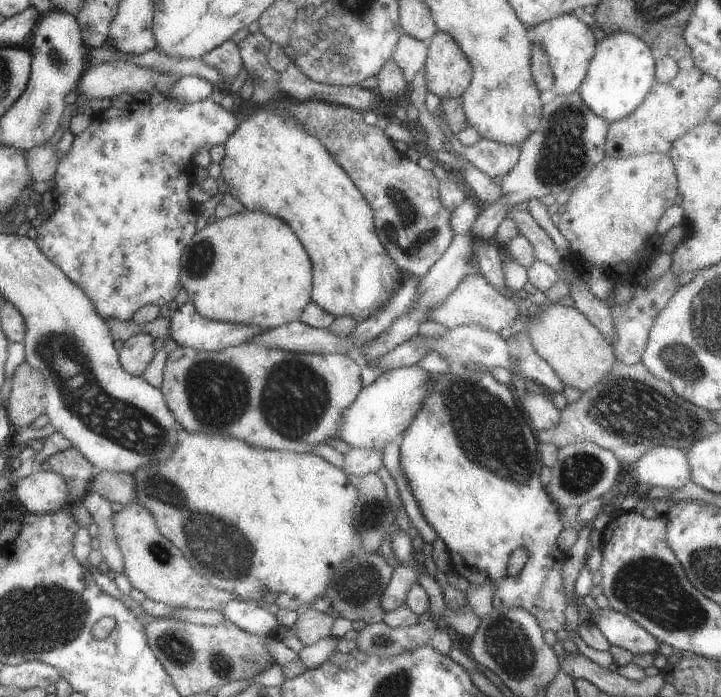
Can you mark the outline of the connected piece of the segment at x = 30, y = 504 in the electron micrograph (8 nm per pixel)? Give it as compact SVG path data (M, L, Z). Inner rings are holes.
M34 468L32 473L12 483L17 500L36 515L54 513L69 506L66 482L57 473Z

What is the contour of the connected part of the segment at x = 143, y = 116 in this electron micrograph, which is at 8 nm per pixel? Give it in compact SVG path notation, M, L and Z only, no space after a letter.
M203 99L194 103L183 104L177 101L167 101L165 100L160 104L149 104L148 101L134 101L127 108L117 109L114 107L106 108L102 111L97 112L87 124L87 127L79 134L75 135L72 140L72 145L69 147L69 150L61 157L58 158L54 173L54 187L49 191L49 194L52 195L53 201L55 202L53 212L51 212L49 218L42 224L39 225L36 229L36 236L34 238L35 244L40 248L41 252L43 252L44 256L47 257L57 268L73 283L76 284L84 293L85 296L91 301L93 308L96 310L96 313L103 319L107 320L108 318L116 318L120 321L126 321L131 319L131 315L135 310L141 308L141 306L145 306L145 304L156 304L160 307L162 304L166 304L170 300L173 300L174 296L177 294L177 291L181 288L180 286L180 278L179 278L179 261L183 248L187 242L189 242L190 236L195 234L195 220L196 220L196 204L191 202L189 197L187 197L187 189L190 185L193 184L192 173L193 173L193 159L192 156L197 153L201 148L206 148L209 150L212 146L223 144L229 135L236 129L238 125L238 120L235 119L235 116L231 113L231 111L223 109L221 105L217 103L213 103L211 99Z

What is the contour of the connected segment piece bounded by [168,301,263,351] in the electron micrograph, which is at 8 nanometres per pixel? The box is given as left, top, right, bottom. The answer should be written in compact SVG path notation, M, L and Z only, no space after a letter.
M191 301L177 307L169 316L168 337L177 345L216 351L245 343L263 329L249 325L210 321L194 311Z

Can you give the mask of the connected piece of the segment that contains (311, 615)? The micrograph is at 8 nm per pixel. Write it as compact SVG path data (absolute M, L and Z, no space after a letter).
M305 609L299 612L297 619L290 627L293 634L301 640L301 644L310 645L319 639L330 635L331 624L335 618L315 609Z

